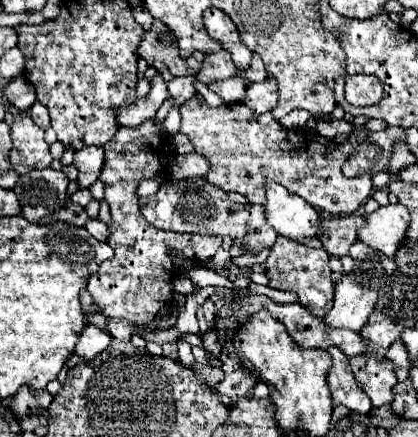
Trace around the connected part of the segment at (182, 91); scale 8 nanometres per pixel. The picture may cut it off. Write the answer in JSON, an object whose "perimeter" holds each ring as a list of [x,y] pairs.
{"perimeter":[[[181,75],[169,81],[169,97],[175,101],[175,105],[185,103],[197,93],[195,83],[197,83],[197,75]]]}

